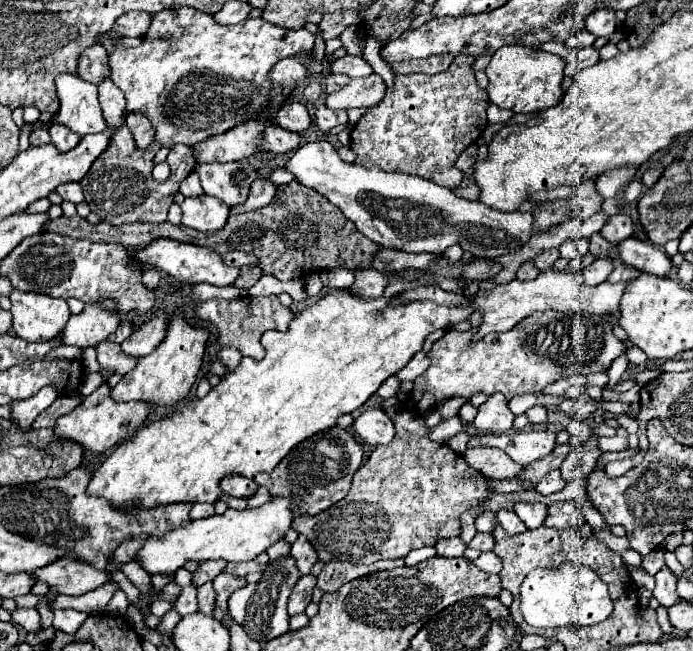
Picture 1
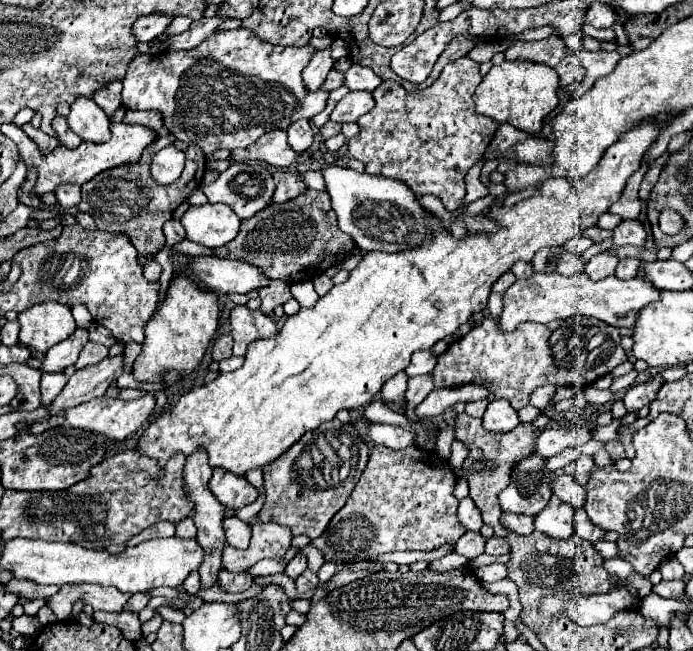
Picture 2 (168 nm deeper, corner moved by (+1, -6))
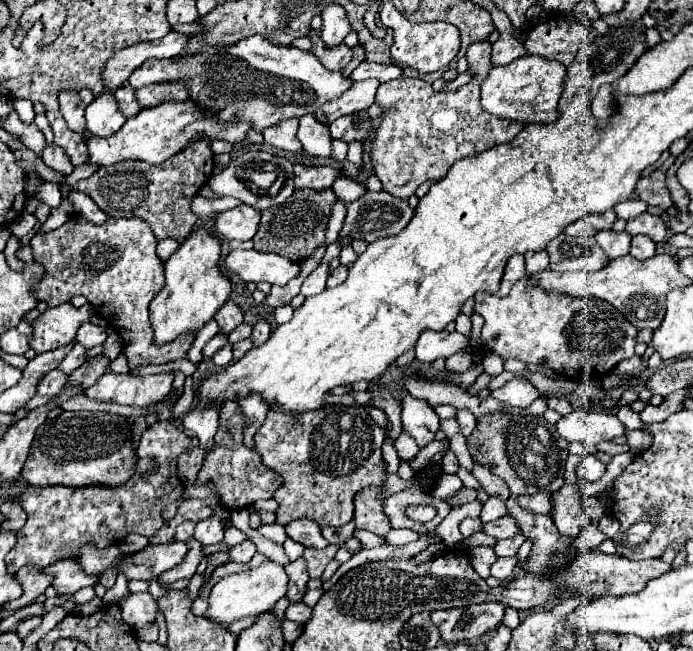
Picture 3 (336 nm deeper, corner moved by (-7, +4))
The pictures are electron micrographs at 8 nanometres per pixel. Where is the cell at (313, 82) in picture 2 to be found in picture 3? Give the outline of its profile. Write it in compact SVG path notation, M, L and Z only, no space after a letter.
M331 3L325 7L325 11L321 13L323 17L323 27L321 27L321 35L323 35L323 41L327 45L337 45L343 41L343 37L351 31L349 27L349 19L347 19L347 13L341 5L337 3Z

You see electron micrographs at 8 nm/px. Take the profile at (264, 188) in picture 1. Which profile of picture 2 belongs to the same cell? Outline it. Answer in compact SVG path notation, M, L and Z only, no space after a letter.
M277 171L273 173L273 181L275 181L275 191L273 191L273 203L283 203L287 199L293 199L295 195L303 193L307 187L301 183L297 173L289 173L289 171Z

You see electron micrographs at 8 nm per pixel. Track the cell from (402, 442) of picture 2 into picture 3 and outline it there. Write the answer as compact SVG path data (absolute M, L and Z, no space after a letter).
M407 391L399 393L403 399L403 431L407 431L419 447L429 445L439 431L439 417L435 409L421 399L411 397Z

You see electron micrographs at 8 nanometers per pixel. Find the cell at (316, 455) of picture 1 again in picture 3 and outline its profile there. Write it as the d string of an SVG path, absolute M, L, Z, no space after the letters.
M325 405L309 413L301 413L301 425L289 425L289 417L283 413L273 413L269 409L267 419L255 433L255 451L261 455L263 463L283 477L283 487L277 489L275 499L279 501L277 521L287 525L289 521L307 517L321 527L343 527L353 519L353 497L365 487L381 487L385 483L387 463L381 455L381 445L385 441L385 429L379 427L365 407L349 405Z

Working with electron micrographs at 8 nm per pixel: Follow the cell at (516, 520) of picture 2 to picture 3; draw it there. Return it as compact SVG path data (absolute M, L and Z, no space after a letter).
M537 493L537 495L521 495L519 497L519 505L523 509L529 509L537 515L545 515L551 511L551 501L547 493Z

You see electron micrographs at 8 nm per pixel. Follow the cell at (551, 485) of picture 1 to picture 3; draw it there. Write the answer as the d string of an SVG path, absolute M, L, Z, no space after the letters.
M587 455L581 459L577 467L577 475L587 481L597 481L605 473L605 463L601 463L595 455Z

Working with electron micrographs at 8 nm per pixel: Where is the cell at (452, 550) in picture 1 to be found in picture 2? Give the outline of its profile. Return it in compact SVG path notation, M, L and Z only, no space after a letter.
M467 531L455 545L455 553L457 555L463 555L467 559L473 559L477 555L483 553L483 547L485 547L485 537L481 533L473 533L473 531Z

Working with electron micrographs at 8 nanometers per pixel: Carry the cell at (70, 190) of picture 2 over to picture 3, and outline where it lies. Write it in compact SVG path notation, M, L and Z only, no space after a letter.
M47 143L47 147L41 153L41 159L47 167L51 167L63 175L71 175L71 171L73 171L73 165L71 165L69 157L65 155L65 151L53 143Z

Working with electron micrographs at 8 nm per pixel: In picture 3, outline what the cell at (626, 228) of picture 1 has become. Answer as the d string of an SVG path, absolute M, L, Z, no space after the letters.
M643 213L643 215L635 217L635 219L629 219L625 231L629 235L639 235L639 233L649 235L655 243L663 243L667 239L665 221L661 217L657 217L657 215L649 215L649 213Z

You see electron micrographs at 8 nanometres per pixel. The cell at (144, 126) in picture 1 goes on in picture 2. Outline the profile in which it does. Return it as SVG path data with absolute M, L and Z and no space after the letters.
M129 109L125 113L125 117L123 117L123 123L129 123L129 125L145 125L151 131L155 131L157 135L161 133L161 127L163 127L161 115L155 113L155 111L131 111Z

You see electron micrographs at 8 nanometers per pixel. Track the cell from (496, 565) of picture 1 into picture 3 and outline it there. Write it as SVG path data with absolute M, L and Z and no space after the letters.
M499 557L493 565L491 565L491 575L497 579L505 579L517 565L517 557Z

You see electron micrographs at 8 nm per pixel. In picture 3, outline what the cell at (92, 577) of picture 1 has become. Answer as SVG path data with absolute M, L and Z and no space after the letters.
M127 593L127 599L121 603L123 621L131 629L141 629L157 623L157 613L157 601L149 593Z

